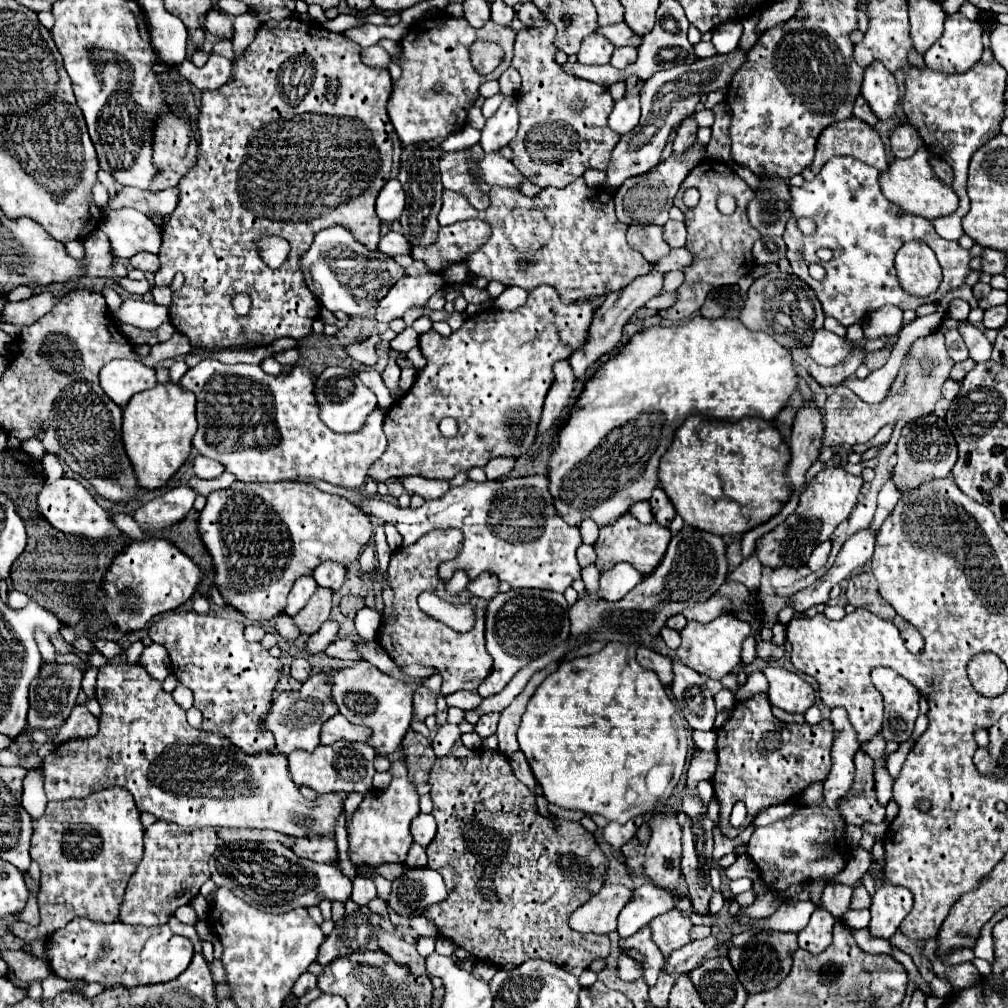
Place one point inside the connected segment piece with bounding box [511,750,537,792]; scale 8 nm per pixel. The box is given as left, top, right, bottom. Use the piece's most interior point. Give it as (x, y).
(521, 767)

